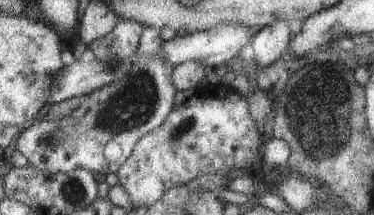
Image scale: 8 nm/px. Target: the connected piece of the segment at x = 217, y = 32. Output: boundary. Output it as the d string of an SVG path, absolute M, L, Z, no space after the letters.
M225 21L225 23L219 23L219 25L215 25L215 27L207 29L207 31L191 33L191 35L187 35L187 37L175 37L173 41L165 43L165 49L163 49L163 51L165 51L167 59L175 63L175 67L179 67L179 65L185 63L185 61L199 59L199 61L207 63L209 69L215 69L215 67L227 65L227 61L231 61L231 59L237 59L239 53L241 53L241 49L247 47L249 43L253 43L253 39L255 39L259 33L261 33L261 31L257 31L257 33L253 35L251 25Z

